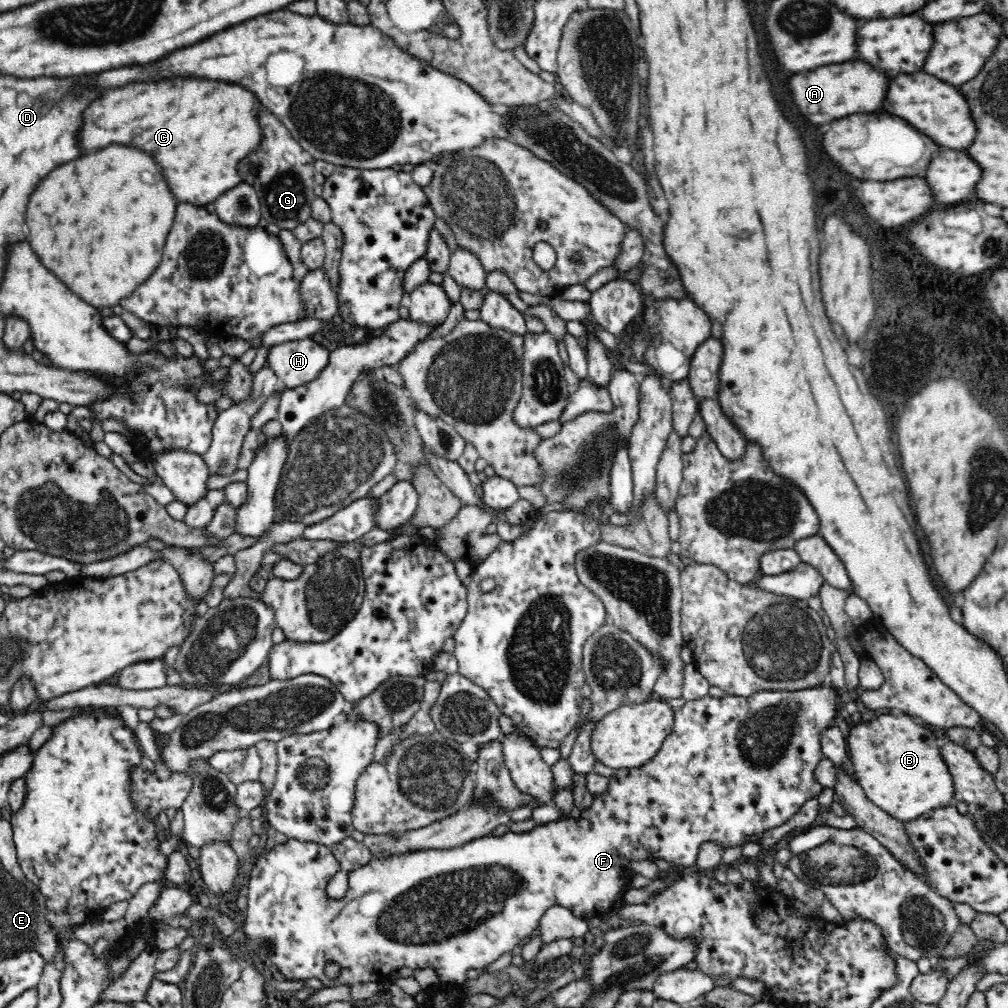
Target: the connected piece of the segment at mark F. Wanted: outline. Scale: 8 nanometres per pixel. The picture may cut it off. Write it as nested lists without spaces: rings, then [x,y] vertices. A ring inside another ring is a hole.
[[[816,687],[794,692],[757,692],[749,697],[726,695],[722,698],[713,698],[706,695],[700,700],[689,700],[675,712],[674,727],[672,733],[666,736],[660,752],[641,768],[622,769],[615,771],[609,777],[608,792],[602,796],[594,797],[591,807],[581,812],[580,820],[558,819],[545,825],[534,827],[527,833],[514,833],[508,831],[502,836],[486,835],[478,840],[472,840],[460,848],[452,850],[426,850],[426,852],[410,852],[404,856],[390,856],[390,858],[373,858],[366,866],[348,871],[349,889],[344,897],[334,899],[328,897],[326,885],[329,878],[336,872],[342,870],[341,864],[336,861],[331,849],[320,844],[288,840],[286,844],[276,845],[273,850],[258,862],[253,864],[248,891],[248,905],[246,918],[241,928],[245,936],[253,941],[254,945],[266,952],[267,958],[274,964],[283,979],[288,980],[310,980],[318,979],[323,987],[339,987],[341,985],[352,986],[362,982],[382,983],[392,973],[398,971],[402,966],[408,968],[422,969],[433,967],[442,983],[450,985],[462,985],[466,977],[466,971],[470,968],[484,968],[491,965],[502,954],[512,951],[518,942],[530,936],[539,928],[539,922],[544,913],[551,906],[564,906],[570,909],[576,918],[596,918],[604,912],[612,913],[621,903],[622,893],[628,887],[630,863],[636,860],[656,860],[658,858],[669,862],[672,867],[689,868],[697,861],[700,846],[707,841],[722,843],[724,849],[735,847],[744,842],[752,834],[760,834],[766,830],[772,830],[776,826],[786,822],[802,804],[810,798],[816,799],[822,793],[823,787],[815,782],[814,770],[823,756],[820,736],[821,731],[834,726],[833,719],[836,716],[836,689]],[[326,962],[338,962],[342,966],[340,977],[334,980],[324,975]]]

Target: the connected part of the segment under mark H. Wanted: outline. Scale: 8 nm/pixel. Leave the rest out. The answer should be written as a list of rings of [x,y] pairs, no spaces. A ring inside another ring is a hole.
[[[311,338],[288,341],[274,345],[266,354],[266,366],[278,376],[281,386],[293,389],[315,380],[320,372],[328,365],[329,351]]]

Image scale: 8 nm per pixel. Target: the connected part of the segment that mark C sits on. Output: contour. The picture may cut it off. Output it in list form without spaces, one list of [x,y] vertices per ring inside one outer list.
[[[176,77],[157,83],[132,83],[104,92],[102,98],[96,98],[90,108],[86,108],[80,126],[82,138],[78,136],[80,150],[82,154],[90,154],[110,144],[140,148],[160,164],[162,176],[180,202],[205,207],[240,182],[236,172],[238,162],[254,152],[254,148],[262,140],[256,104],[258,102],[254,100],[254,94],[236,84],[190,80],[188,77]]]

